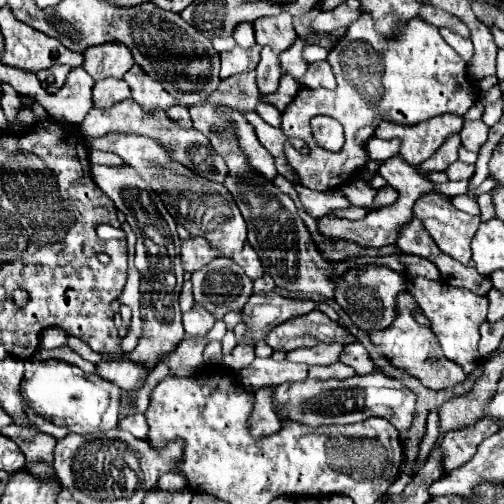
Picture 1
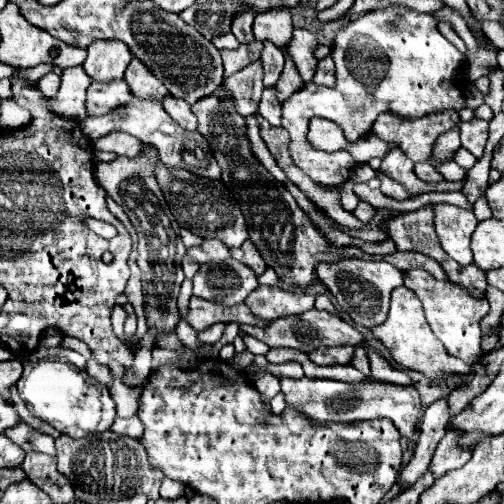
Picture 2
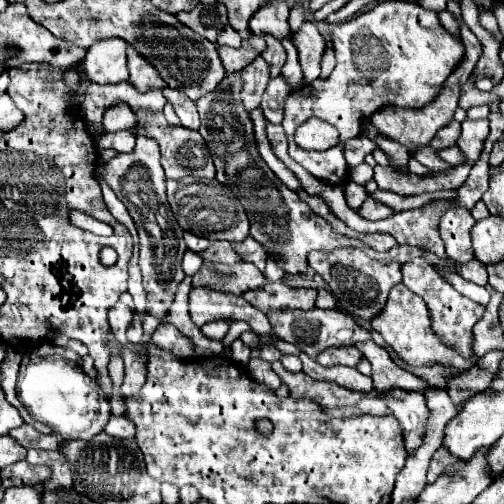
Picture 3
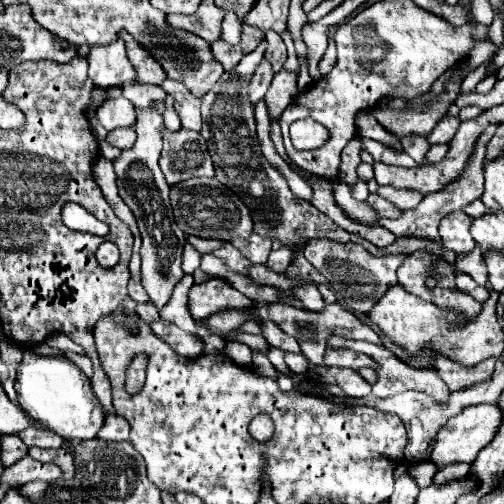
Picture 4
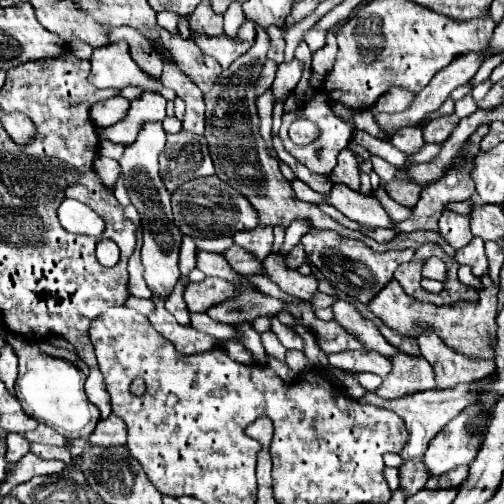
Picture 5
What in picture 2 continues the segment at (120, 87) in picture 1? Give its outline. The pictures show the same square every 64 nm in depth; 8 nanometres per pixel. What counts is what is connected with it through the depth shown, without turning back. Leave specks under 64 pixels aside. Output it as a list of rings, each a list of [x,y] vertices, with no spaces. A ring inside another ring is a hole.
[[[114,80],[112,84],[92,82],[86,90],[86,116],[102,116],[115,108],[132,102],[136,96],[130,92],[125,80]]]

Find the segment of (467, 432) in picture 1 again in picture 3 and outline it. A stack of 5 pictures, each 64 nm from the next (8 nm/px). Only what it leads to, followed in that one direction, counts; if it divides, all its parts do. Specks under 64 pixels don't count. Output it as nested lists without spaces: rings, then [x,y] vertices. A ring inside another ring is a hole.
[[[438,448],[436,454],[434,454],[434,458],[432,458],[432,462],[430,462],[430,468],[428,468],[428,476],[426,476],[428,484],[432,484],[432,482],[442,474],[442,470],[444,470],[448,464],[452,464],[452,462],[454,462],[454,458],[452,458],[450,454],[446,454],[444,448]]]

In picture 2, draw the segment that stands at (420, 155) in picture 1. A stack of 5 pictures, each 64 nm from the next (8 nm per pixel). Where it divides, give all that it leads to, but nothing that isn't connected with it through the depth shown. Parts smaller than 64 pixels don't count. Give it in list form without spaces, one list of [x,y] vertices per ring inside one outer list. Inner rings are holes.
[[[454,108],[432,112],[420,118],[402,118],[392,112],[382,112],[372,132],[386,142],[398,144],[412,162],[422,162],[432,154],[436,138],[458,124],[458,112]]]

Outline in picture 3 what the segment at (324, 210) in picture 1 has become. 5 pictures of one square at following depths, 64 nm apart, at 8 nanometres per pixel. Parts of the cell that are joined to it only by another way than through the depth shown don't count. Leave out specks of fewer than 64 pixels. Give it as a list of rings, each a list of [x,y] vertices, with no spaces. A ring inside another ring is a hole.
[[[346,182],[344,186],[344,196],[346,196],[346,204],[350,208],[358,208],[366,198],[368,198],[368,192],[364,186],[356,184],[356,182]]]

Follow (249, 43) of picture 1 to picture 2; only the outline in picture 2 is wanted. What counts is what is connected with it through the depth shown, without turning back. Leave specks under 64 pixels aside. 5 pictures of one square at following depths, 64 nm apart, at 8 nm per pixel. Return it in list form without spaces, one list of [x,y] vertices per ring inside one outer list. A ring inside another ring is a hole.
[[[244,8],[242,12],[238,12],[232,18],[232,32],[234,32],[234,36],[240,42],[252,42],[254,40],[254,34],[252,34],[252,20],[254,20],[254,16],[256,16],[254,10]]]

